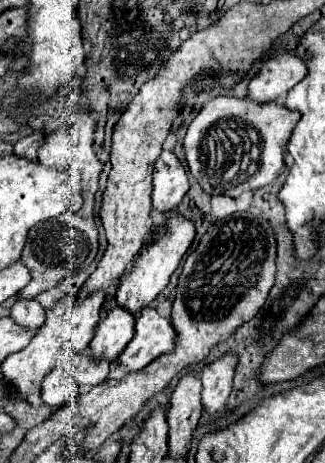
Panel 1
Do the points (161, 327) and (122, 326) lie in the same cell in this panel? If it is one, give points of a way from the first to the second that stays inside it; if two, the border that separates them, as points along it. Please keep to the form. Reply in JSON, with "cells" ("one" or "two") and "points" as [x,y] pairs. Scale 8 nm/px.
{"cells":"two","points":[[117,362],[119,355],[123,352],[123,349],[131,342],[131,339],[134,338],[134,326],[136,323],[136,318]]}

